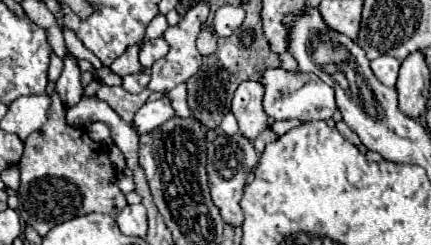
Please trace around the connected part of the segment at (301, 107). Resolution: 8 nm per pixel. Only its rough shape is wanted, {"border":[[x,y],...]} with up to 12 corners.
{"border":[[262,71],[274,121],[330,119],[334,91],[312,73]]}

